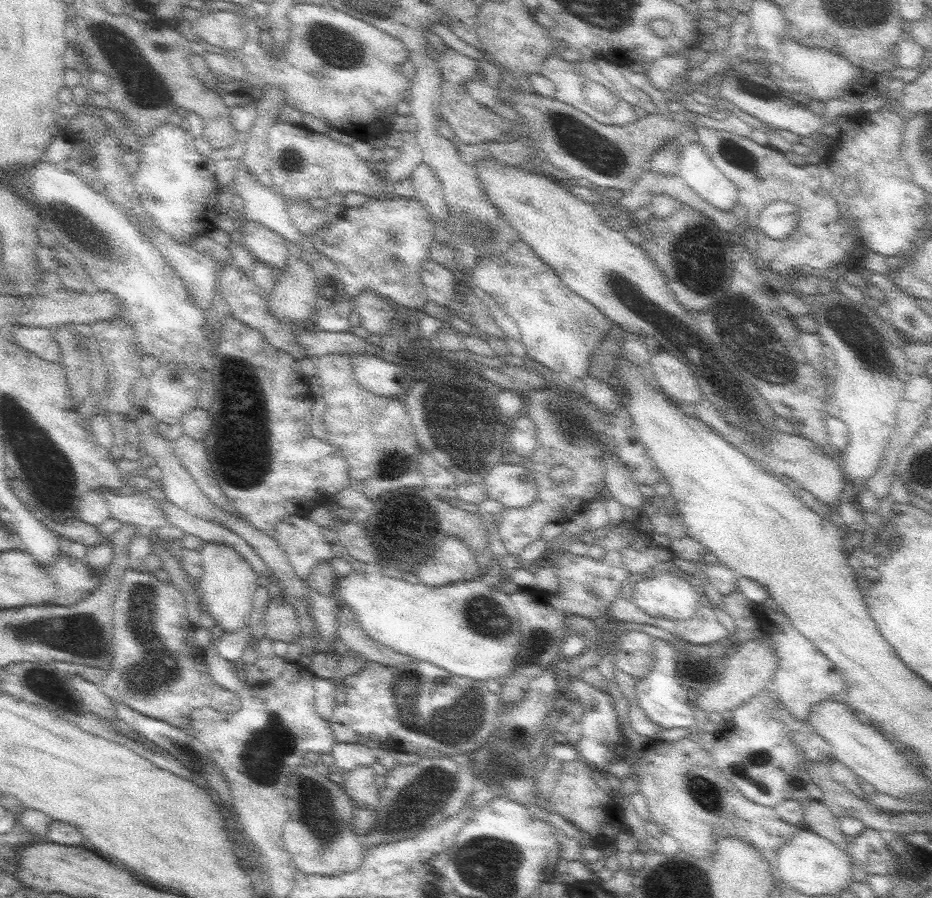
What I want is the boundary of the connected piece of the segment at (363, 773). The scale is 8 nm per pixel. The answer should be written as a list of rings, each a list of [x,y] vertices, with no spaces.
[[[361,766],[351,772],[345,772],[343,780],[345,780],[345,784],[341,784],[343,792],[351,798],[351,802],[357,808],[377,810],[381,786],[377,784],[377,774],[373,772],[371,766]]]

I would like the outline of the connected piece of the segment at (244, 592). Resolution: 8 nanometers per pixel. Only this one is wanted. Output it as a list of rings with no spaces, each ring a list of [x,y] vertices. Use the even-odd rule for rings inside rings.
[[[205,542],[201,548],[201,562],[203,562],[203,576],[197,584],[201,604],[205,606],[205,614],[209,614],[223,632],[237,632],[249,624],[249,616],[253,612],[253,596],[257,586],[259,574],[255,568],[233,548],[219,542]]]

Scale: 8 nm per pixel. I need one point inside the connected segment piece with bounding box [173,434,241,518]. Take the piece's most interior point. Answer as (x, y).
(191, 454)

